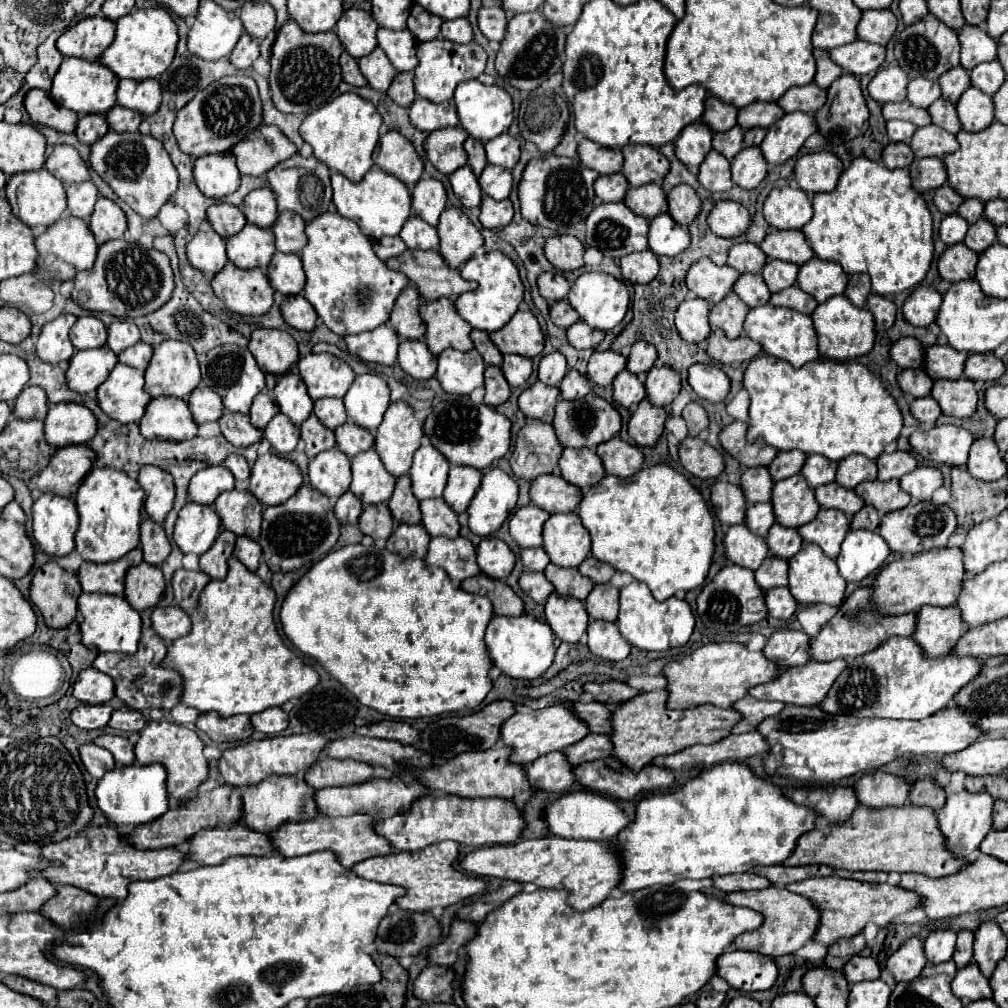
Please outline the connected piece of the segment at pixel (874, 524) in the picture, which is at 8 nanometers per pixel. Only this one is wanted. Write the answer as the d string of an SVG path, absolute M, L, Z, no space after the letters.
M867 505L867 507L863 507L861 511L857 511L857 513L853 515L853 519L851 519L851 529L877 531L879 521L881 521L881 517L879 517L877 509L873 509L873 507L869 507L869 505Z

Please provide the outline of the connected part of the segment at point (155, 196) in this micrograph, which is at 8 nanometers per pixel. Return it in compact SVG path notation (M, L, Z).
M109 131L103 139L91 145L89 163L103 177L103 181L117 193L117 197L145 219L157 217L159 209L177 191L179 177L169 159L169 153L163 149L161 141L157 141L151 135Z

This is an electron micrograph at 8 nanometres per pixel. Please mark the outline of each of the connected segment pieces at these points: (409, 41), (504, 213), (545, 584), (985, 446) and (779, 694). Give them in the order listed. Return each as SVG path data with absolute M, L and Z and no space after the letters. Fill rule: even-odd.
M381 27L377 31L377 41L397 71L413 71L417 67L415 39L407 29L391 31Z
M483 197L481 201L481 213L479 213L479 221L485 229L499 229L505 227L511 219L513 219L513 205L509 199L505 201L493 201L491 197Z
M523 573L519 577L519 587L537 603L543 603L553 593L553 585L543 573Z
M977 439L971 445L967 471L981 481L995 481L1007 473L1005 461L999 455L999 449L993 439Z
M835 659L829 663L817 663L811 661L809 665L801 665L801 669L785 669L777 681L769 681L763 685L757 685L749 689L749 695L755 699L765 699L765 701L783 701L791 705L821 705L821 701L827 697L829 689L837 681L837 677L843 673L847 667L845 659Z

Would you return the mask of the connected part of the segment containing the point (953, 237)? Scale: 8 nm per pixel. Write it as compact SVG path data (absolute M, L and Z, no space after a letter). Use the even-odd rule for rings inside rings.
M957 213L947 215L947 217L941 221L941 225L939 225L939 239L941 239L947 247L951 247L951 245L963 241L967 229L969 229L969 223L967 223L965 219L961 219Z

